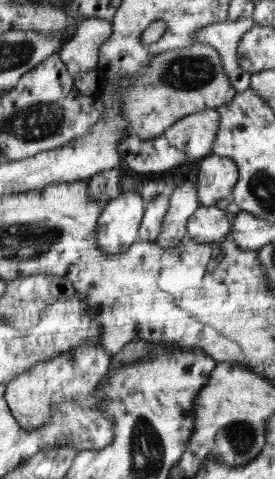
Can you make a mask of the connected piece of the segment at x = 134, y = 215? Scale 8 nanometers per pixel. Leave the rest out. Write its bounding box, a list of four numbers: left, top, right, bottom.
[96,190,145,253]

